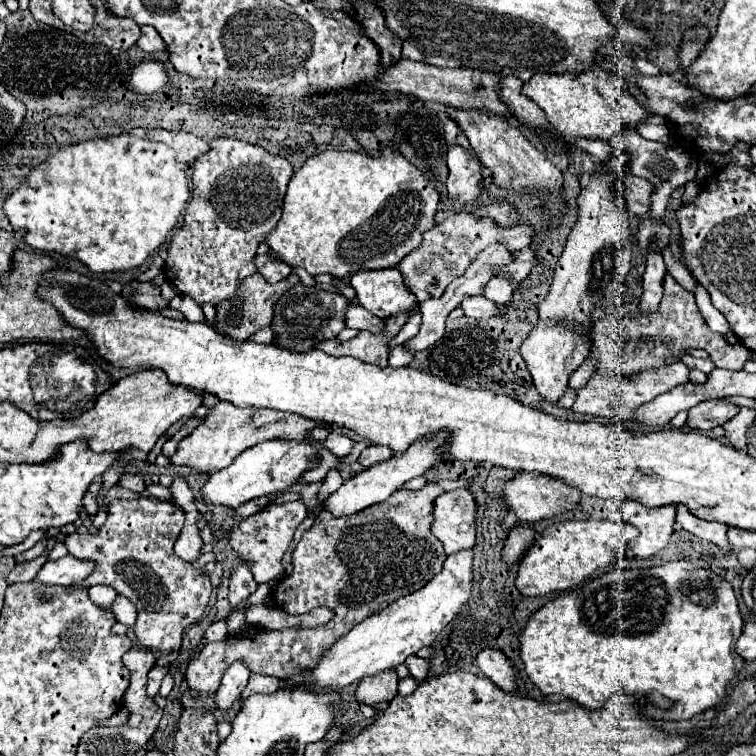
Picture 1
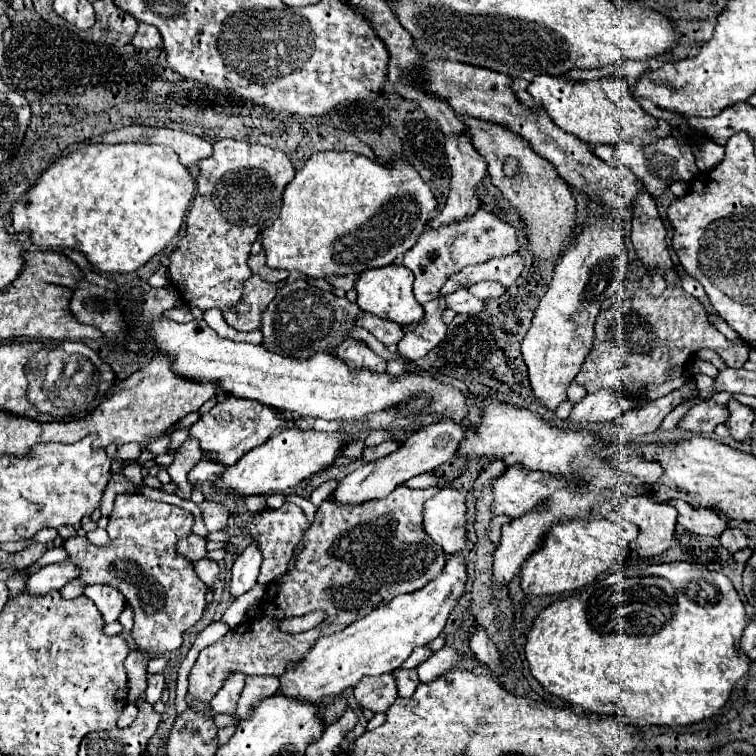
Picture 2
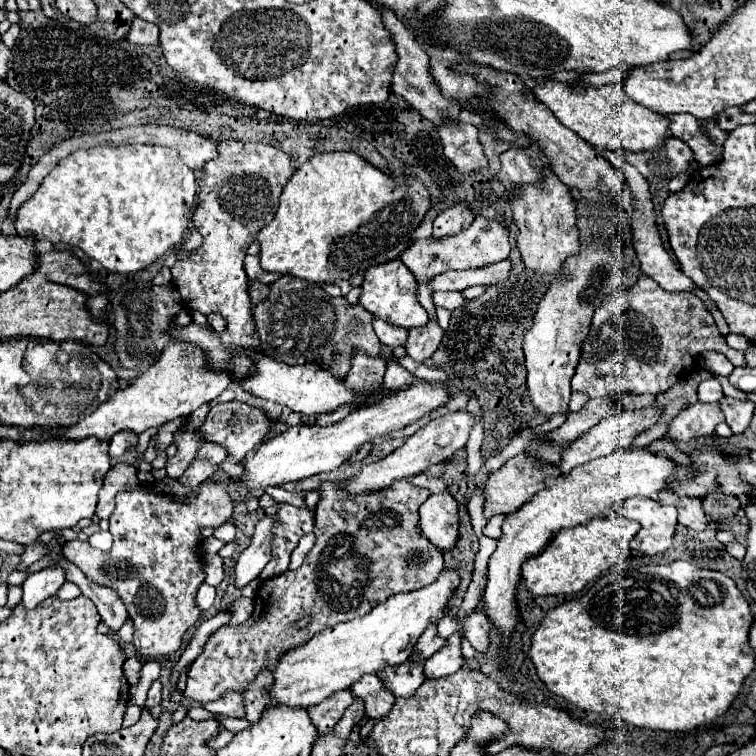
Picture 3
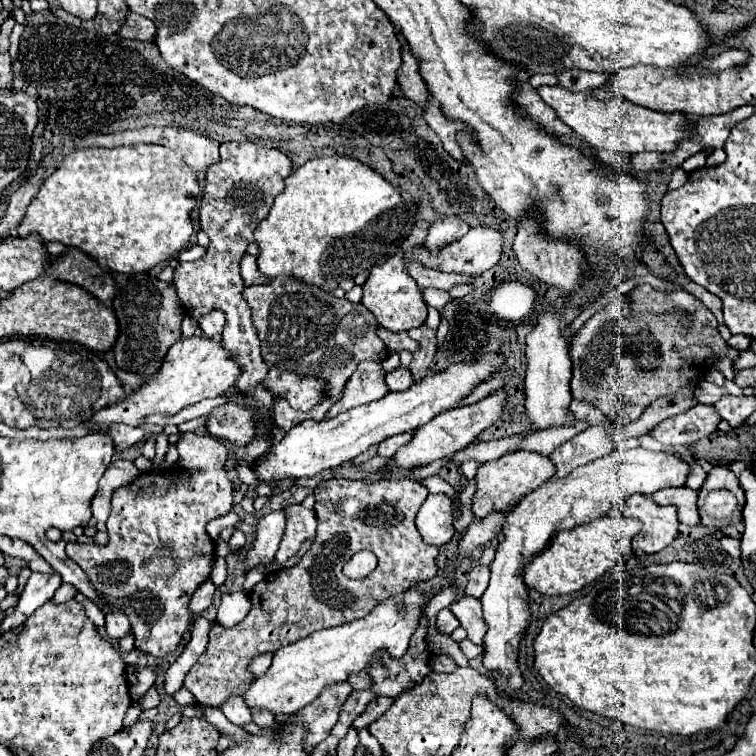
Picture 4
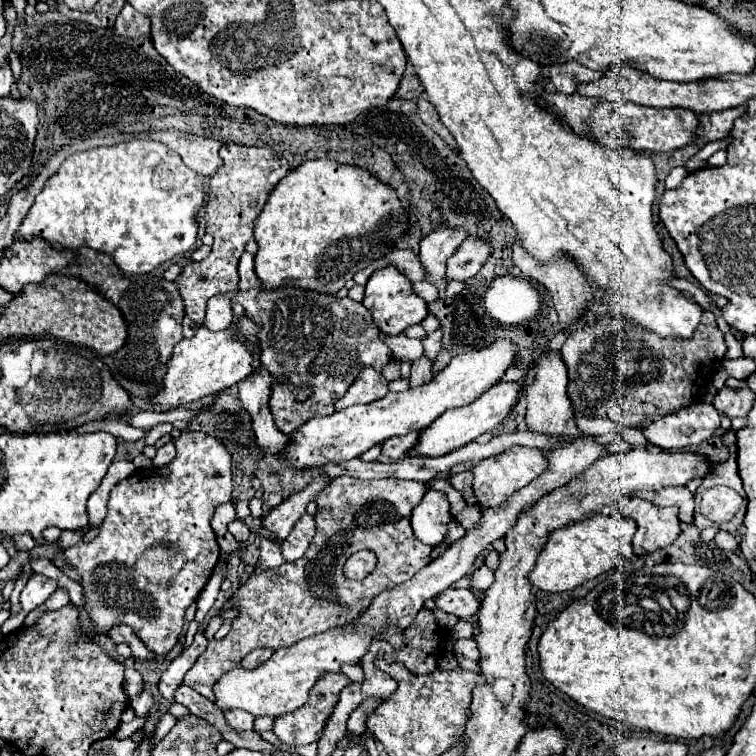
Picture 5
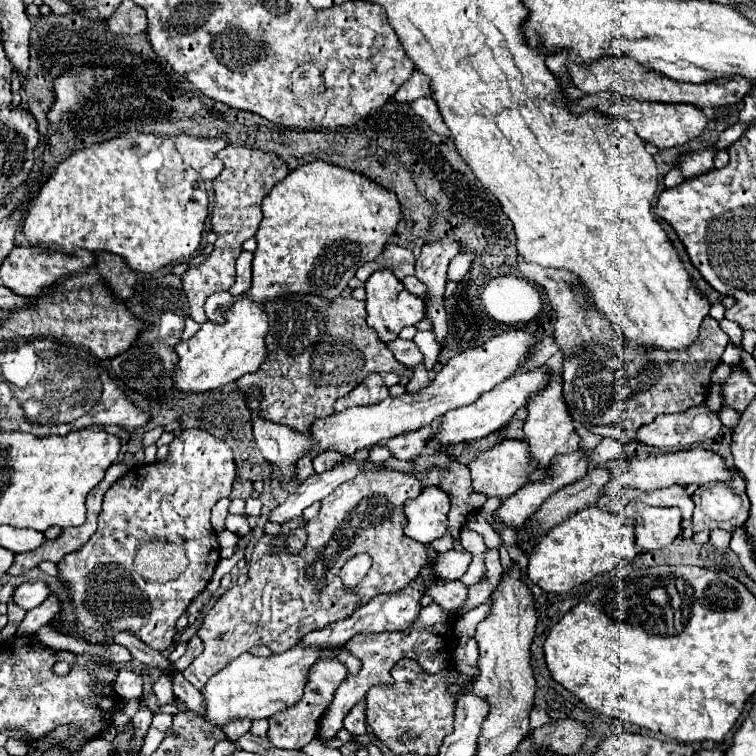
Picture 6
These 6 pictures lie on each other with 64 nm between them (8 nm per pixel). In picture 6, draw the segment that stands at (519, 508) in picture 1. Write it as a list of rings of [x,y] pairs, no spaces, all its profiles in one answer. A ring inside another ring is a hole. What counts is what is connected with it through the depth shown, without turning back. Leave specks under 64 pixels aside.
[[[500,440],[494,446],[488,446],[486,450],[482,450],[476,458],[472,458],[468,464],[468,470],[472,474],[472,486],[476,492],[506,500],[520,486],[524,486],[524,476],[528,476],[528,472],[532,470],[528,444],[524,440]]]

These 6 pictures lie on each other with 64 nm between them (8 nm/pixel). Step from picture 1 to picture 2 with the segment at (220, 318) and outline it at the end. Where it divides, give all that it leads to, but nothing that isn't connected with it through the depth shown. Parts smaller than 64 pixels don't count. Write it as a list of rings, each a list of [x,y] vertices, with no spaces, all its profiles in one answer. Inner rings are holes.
[[[256,274],[250,276],[244,284],[244,300],[240,302],[240,308],[224,312],[226,322],[236,330],[258,330],[260,314],[272,302],[272,296],[276,296],[278,288],[280,284],[268,284]]]

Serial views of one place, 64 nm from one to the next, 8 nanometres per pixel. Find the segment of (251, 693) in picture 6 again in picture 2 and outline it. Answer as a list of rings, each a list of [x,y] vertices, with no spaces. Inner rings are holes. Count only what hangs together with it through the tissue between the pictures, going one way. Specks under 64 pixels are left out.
[[[460,556],[448,558],[442,574],[428,586],[410,594],[396,596],[388,604],[374,608],[370,614],[352,622],[340,632],[320,636],[314,646],[304,654],[304,658],[296,664],[290,664],[280,676],[278,694],[292,700],[318,704],[326,696],[336,696],[346,688],[356,686],[362,676],[386,674],[400,668],[416,646],[428,644],[444,630],[448,614],[464,592],[464,584],[464,560]]]

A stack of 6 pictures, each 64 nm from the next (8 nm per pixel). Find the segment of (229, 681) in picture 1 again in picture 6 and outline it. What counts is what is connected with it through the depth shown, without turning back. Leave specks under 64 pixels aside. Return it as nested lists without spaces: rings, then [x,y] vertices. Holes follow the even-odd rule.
[[[240,720],[240,722],[228,724],[228,728],[222,728],[222,730],[230,742],[236,742],[240,736],[244,736],[250,730],[250,724],[252,724],[250,720]]]

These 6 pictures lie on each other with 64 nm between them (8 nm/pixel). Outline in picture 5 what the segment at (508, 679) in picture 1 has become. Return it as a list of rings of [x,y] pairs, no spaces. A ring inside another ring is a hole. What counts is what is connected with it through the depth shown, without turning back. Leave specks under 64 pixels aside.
[[[448,588],[436,596],[436,606],[458,618],[468,618],[476,614],[476,610],[480,608],[480,602],[476,600],[476,596],[470,590]]]

